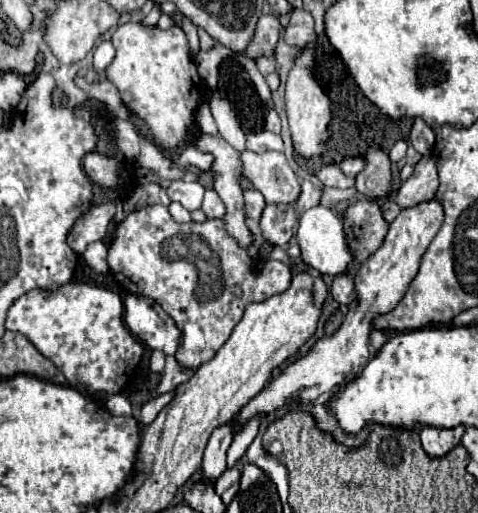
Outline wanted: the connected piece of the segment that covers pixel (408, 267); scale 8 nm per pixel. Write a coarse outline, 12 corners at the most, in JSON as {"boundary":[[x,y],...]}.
{"boundary":[[399,212],[355,278],[357,308],[239,410],[241,430],[307,404],[367,362],[373,318],[403,298],[445,218]]}

